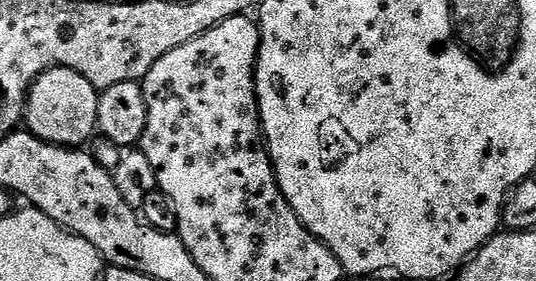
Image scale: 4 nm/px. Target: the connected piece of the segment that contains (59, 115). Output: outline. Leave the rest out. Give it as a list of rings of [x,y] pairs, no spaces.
[[[52,68],[42,72],[27,93],[24,123],[41,140],[66,146],[85,146],[98,131],[99,89],[91,86],[81,72],[70,68]]]

